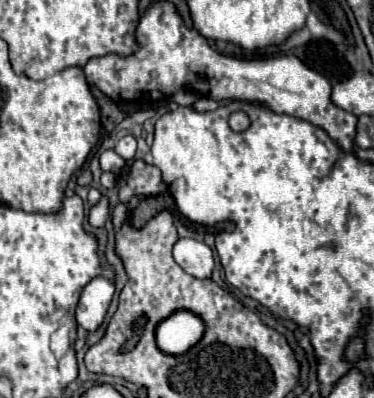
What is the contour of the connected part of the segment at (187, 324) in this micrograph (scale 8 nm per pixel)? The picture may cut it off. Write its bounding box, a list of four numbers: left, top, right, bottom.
[155,311,205,355]

